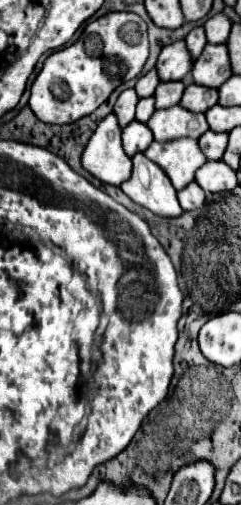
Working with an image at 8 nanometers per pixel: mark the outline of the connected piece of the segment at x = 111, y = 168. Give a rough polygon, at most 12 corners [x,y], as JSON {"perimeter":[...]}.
{"perimeter":[[113,113],[91,135],[81,165],[115,187],[131,177]]}

